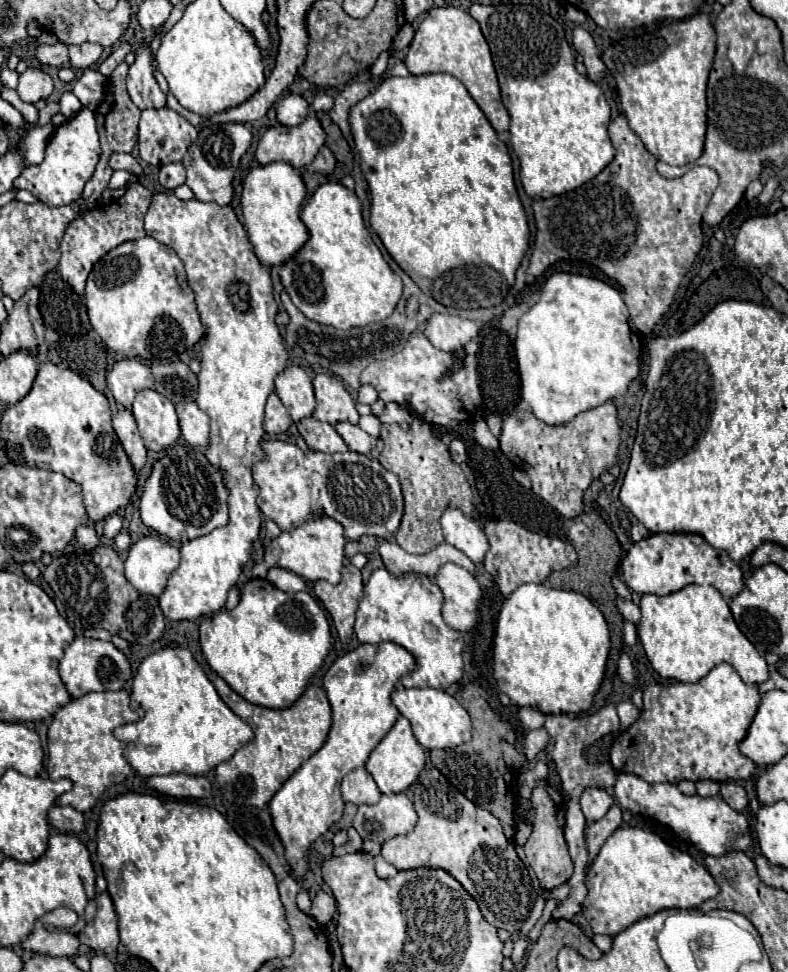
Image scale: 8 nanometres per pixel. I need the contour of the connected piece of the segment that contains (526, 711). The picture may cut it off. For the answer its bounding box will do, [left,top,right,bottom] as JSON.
[518,708,544,730]

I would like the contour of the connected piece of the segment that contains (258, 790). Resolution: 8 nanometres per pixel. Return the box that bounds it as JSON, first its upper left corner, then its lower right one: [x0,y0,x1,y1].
[208,672,332,808]

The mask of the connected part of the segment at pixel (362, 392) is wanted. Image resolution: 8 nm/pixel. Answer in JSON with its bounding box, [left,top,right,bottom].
[358,386,378,404]

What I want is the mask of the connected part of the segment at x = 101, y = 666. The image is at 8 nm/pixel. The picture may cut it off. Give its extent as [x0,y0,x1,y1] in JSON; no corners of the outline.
[60,638,132,698]

